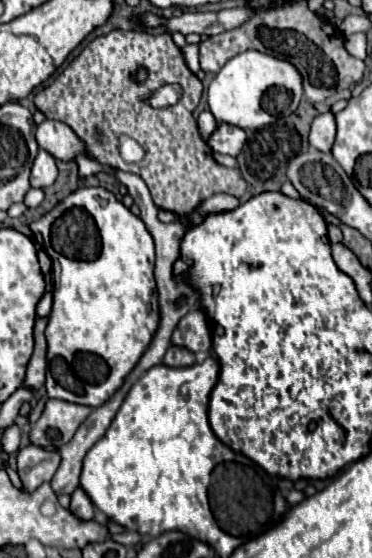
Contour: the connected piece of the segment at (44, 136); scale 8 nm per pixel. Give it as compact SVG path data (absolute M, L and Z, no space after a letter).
M46 119L36 129L36 141L40 149L48 151L58 161L74 161L76 155L88 155L88 149L84 141L66 125L60 121Z

